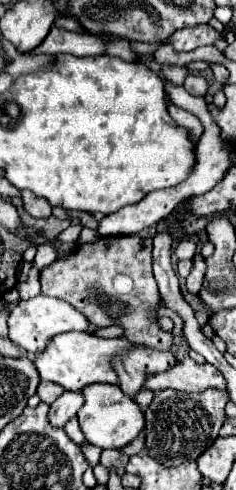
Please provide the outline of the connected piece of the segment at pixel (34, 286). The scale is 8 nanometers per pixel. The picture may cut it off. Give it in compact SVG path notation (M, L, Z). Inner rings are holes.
M33 262L31 263L31 269L29 271L28 279L25 284L18 284L17 290L21 300L31 299L40 294L41 286L39 282L39 271L35 269Z

